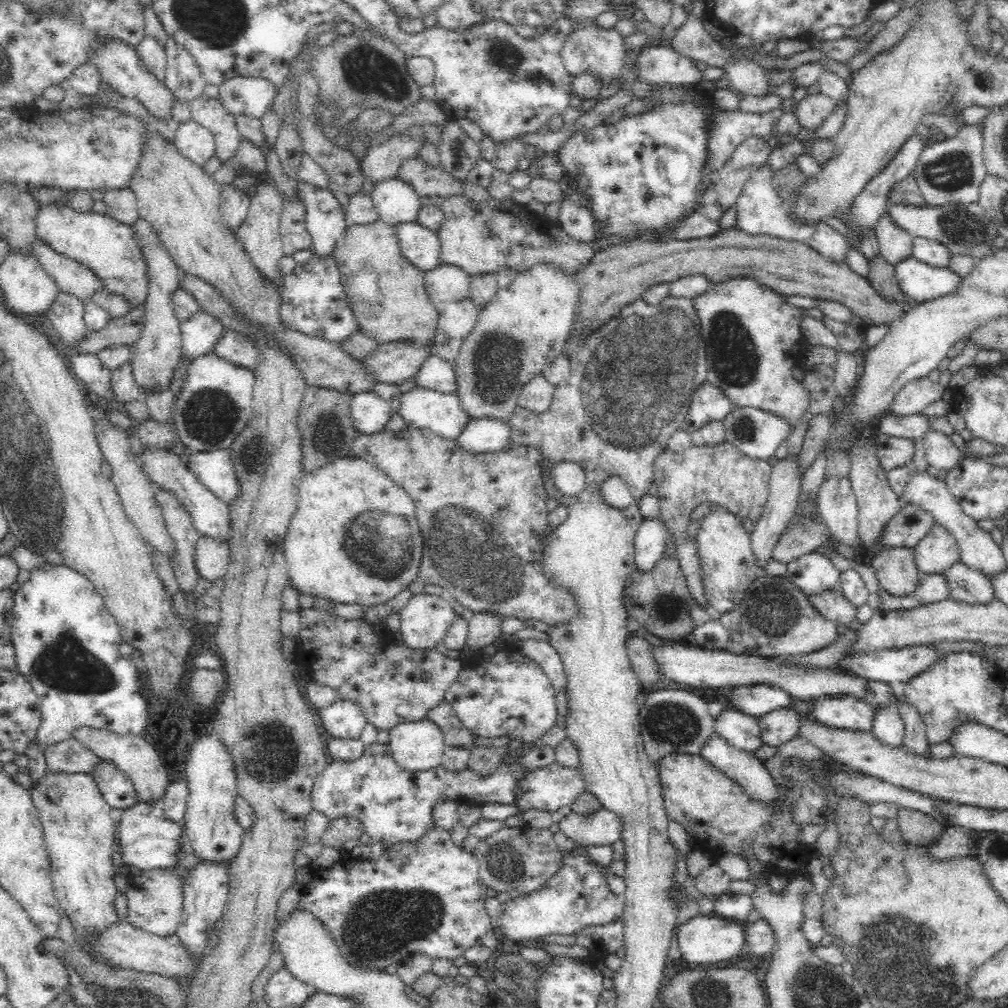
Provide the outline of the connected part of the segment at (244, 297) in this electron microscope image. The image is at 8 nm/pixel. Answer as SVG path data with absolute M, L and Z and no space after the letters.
M146 132L146 142L142 147L142 157L139 161L138 170L134 172L128 188L135 192L139 218L150 223L153 231L158 235L158 241L174 259L177 267L216 287L216 291L220 295L228 297L228 301L234 305L234 309L240 315L248 317L248 321L252 325L281 329L283 325L279 315L280 292L277 291L277 286L264 280L258 269L251 263L250 257L244 251L244 246L237 238L236 231L232 232L224 224L219 210L222 186L216 183L202 167L182 157L173 142L167 142L165 137L157 132Z

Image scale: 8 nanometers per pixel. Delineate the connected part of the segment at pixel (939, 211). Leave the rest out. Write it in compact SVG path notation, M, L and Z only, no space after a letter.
M974 202L950 203L942 206L890 204L887 207L887 215L913 238L936 240L948 248L951 256L972 255L975 262L995 253L993 241L1000 236L991 217L978 203Z

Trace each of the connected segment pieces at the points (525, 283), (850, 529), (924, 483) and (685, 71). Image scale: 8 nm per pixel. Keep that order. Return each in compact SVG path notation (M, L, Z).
M536 264L524 272L518 273L518 276L508 285L508 288L499 289L498 292L492 297L492 300L483 308L480 308L479 315L473 329L468 333L468 336L464 338L459 355L456 357L454 363L454 372L456 385L456 396L460 401L460 406L468 413L470 418L497 418L502 422L507 422L510 418L510 414L514 412L517 407L519 396L523 390L523 387L528 381L532 380L535 376L542 374L544 367L550 364L560 353L564 352L567 340L575 319L575 306L578 300L580 292L579 284L573 278L573 274L568 274L563 270L560 270L557 266L551 264Z
M849 477L824 478L816 501L831 536L840 544L859 550L858 505Z
M912 462L908 464L908 467L912 469L912 472L909 473L908 484L906 484L902 494L902 503L919 506L922 510L931 514L936 523L946 527L954 535L958 543L959 560L966 566L982 572L988 578L998 576L1000 572L1004 572L1007 569L1007 562L1003 552L1000 550L1000 546L994 542L990 533L982 530L978 523L962 510L954 495L948 490L945 481L932 477L926 472L917 471Z
M665 44L651 50L640 50L635 69L637 78L648 84L676 84L694 88L703 84L703 71L696 68L693 60Z

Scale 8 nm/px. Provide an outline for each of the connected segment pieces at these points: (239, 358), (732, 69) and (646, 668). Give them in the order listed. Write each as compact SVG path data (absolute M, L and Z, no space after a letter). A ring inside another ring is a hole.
M224 330L220 340L214 344L212 352L222 357L222 359L234 364L243 366L253 373L258 368L258 346L244 335L235 330Z
M747 58L734 59L726 61L721 67L724 69L725 78L742 94L751 96L774 94L767 90L772 86L768 83L768 72L756 61Z
M629 634L629 638L626 639L626 647L633 672L636 673L642 691L645 693L648 690L656 689L654 685L662 678L659 673L660 667L656 665L652 657L652 646L646 639L635 635L638 634Z

